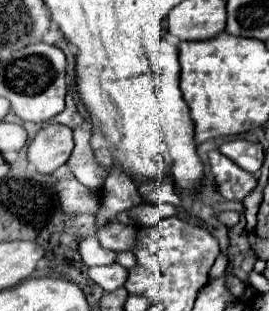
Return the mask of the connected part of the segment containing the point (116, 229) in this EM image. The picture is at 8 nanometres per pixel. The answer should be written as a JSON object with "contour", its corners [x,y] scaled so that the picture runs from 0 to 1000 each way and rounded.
{"contour":[[[405,717],[361,743],[368,781],[413,807],[480,807],[502,781],[502,736],[450,717]]]}

